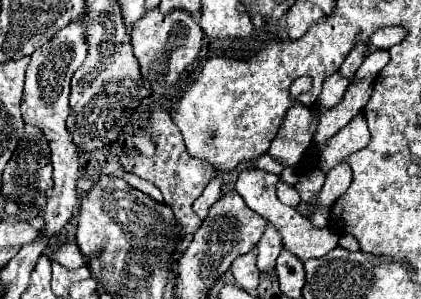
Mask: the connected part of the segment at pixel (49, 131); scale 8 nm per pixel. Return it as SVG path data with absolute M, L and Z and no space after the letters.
M84 19L70 21L66 27L62 27L48 43L44 43L40 49L36 49L30 57L30 65L26 71L26 87L22 97L22 117L28 125L34 125L42 129L50 143L52 151L52 167L54 167L54 191L52 197L46 203L46 235L60 233L68 219L72 217L74 209L78 209L78 149L74 147L68 131L66 131L66 117L70 113L68 109L68 93L70 93L70 79L74 71L84 63L88 55L88 41L86 41L86 27Z

